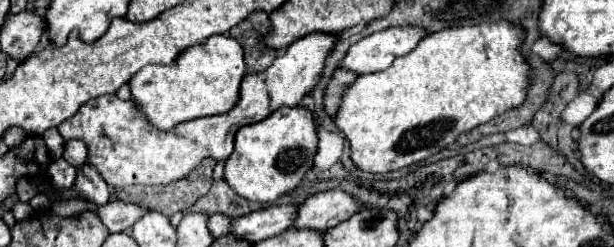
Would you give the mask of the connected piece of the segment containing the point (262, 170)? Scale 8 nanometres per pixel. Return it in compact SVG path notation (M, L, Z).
M280 107L264 121L242 127L236 133L234 153L224 163L224 181L240 197L256 203L272 203L292 191L312 169L318 133L306 107Z

